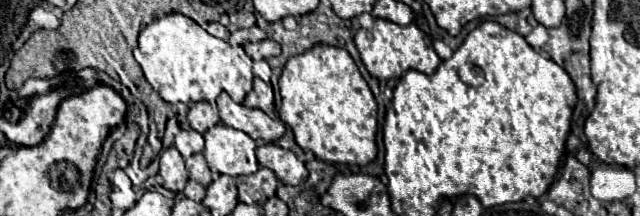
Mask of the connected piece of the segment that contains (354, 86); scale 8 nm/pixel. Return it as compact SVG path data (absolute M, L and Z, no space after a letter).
M318 42L310 50L292 56L280 74L278 86L282 96L280 120L292 128L302 150L310 150L326 162L356 166L370 164L376 158L378 104L344 48Z

